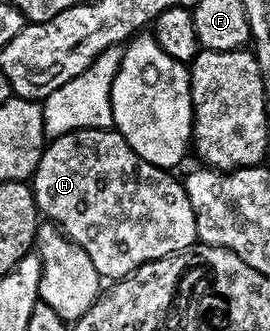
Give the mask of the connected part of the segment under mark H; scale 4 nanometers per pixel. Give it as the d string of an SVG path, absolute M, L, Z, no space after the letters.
M116 129L109 130L73 130L59 138L52 138L47 141L38 167L32 175L32 185L34 188L34 199L38 205L38 213L43 219L52 221L66 234L71 242L88 254L92 264L95 265L103 279L117 280L119 278L127 278L133 270L140 268L144 264L148 264L152 260L160 260L169 254L175 254L181 250L186 250L189 246L198 242L198 229L196 228L196 216L192 212L192 204L186 195L186 187L181 181L178 182L173 178L174 175L169 169L162 169L148 163L142 159L136 152L125 142L124 136L119 134Z

